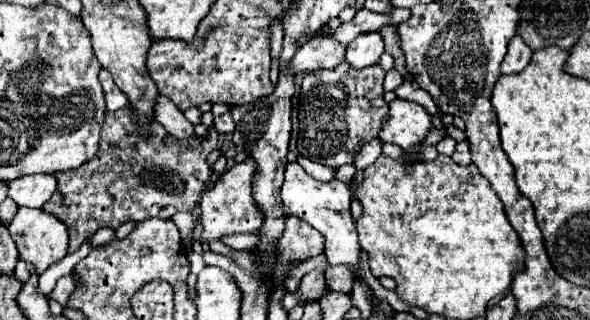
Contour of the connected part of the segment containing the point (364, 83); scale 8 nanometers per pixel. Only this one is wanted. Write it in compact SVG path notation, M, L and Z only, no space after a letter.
M343 60L331 70L309 72L303 78L299 90L299 138L297 138L299 154L331 168L339 168L343 164L353 162L357 150L365 142L377 138L377 130L389 114L389 104L383 100L383 78L385 78L385 70L379 64L367 66L363 70L355 70L349 66L347 60Z

